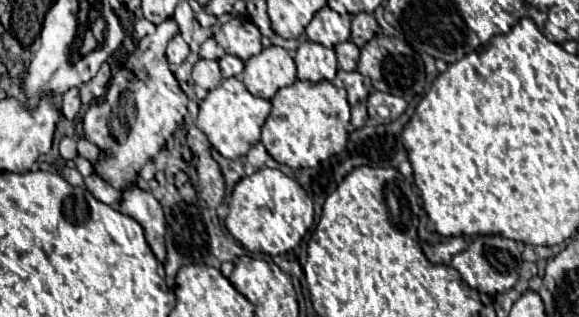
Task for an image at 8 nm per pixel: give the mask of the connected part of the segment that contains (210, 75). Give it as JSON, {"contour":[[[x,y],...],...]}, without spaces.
{"contour":[[[199,60],[195,66],[193,66],[193,80],[197,86],[205,88],[205,90],[213,90],[221,84],[223,76],[221,76],[221,70],[219,70],[219,64],[215,60]]]}

